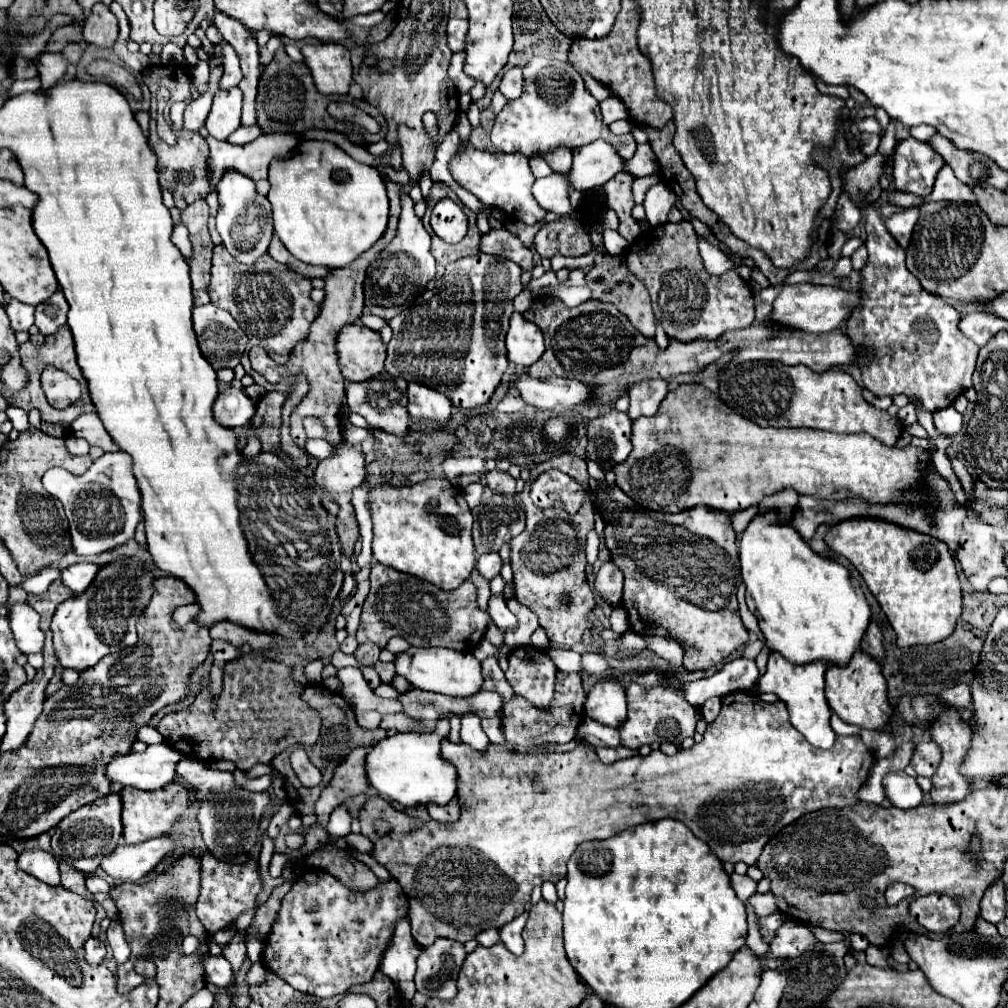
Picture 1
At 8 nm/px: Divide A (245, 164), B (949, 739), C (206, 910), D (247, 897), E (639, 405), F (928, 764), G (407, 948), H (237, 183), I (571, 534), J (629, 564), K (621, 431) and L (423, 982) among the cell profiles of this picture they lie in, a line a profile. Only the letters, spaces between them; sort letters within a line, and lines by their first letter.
A
B
C D
E
F
G
H
I
J
K
L

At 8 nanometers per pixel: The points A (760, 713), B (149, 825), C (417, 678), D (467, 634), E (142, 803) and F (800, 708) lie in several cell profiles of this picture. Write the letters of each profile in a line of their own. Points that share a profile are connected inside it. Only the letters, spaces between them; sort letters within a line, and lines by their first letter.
A
B E
C
D
F

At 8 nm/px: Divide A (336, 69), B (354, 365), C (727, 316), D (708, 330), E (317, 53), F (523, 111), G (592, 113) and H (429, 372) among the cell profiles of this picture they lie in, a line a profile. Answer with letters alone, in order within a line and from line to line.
A E
B
C D
F G
H

